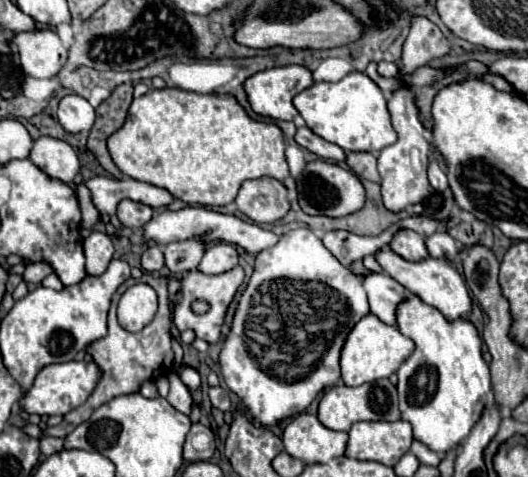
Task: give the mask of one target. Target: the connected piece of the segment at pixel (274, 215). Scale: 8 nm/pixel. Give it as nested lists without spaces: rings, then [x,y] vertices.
[[[271,177],[249,179],[241,185],[235,205],[255,223],[273,223],[283,219],[289,211],[287,189],[281,181]]]

